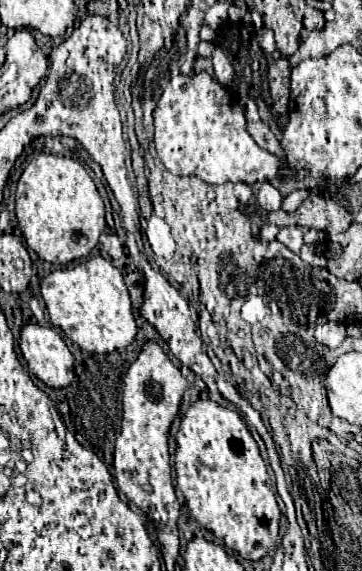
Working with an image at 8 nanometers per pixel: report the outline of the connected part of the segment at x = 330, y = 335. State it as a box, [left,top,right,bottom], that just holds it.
[316,322,346,348]

